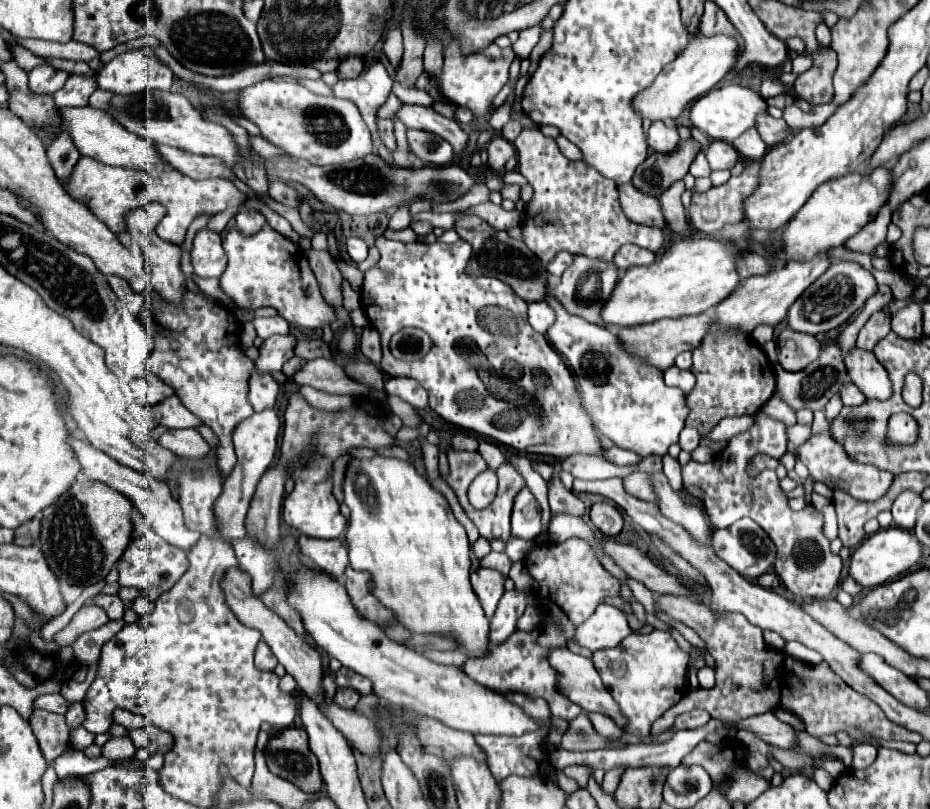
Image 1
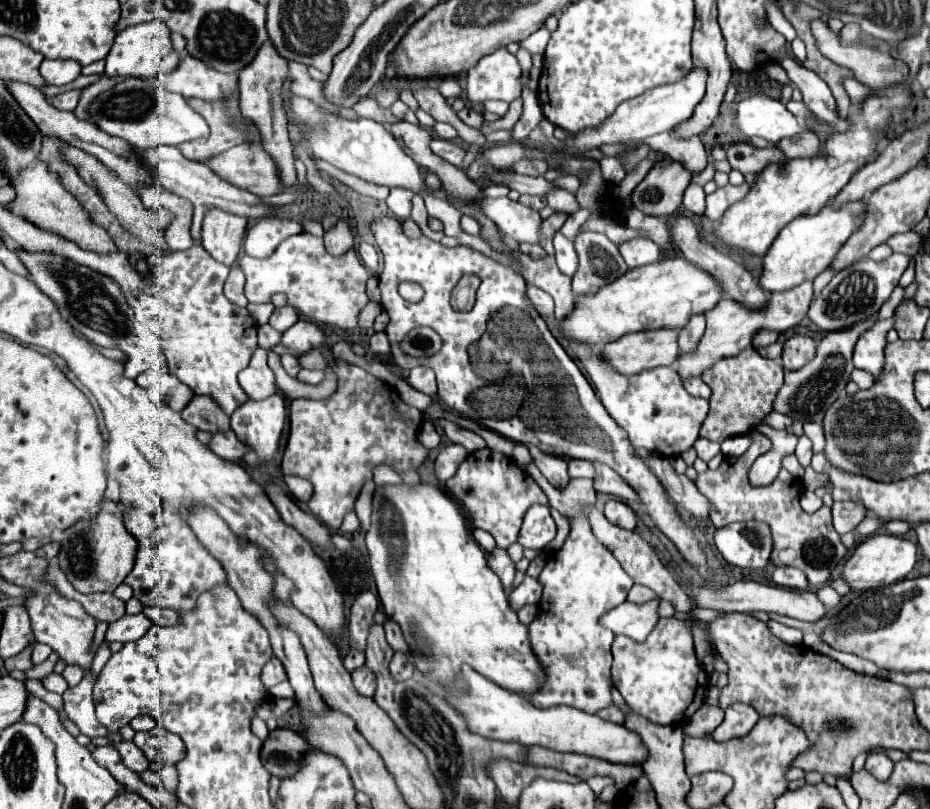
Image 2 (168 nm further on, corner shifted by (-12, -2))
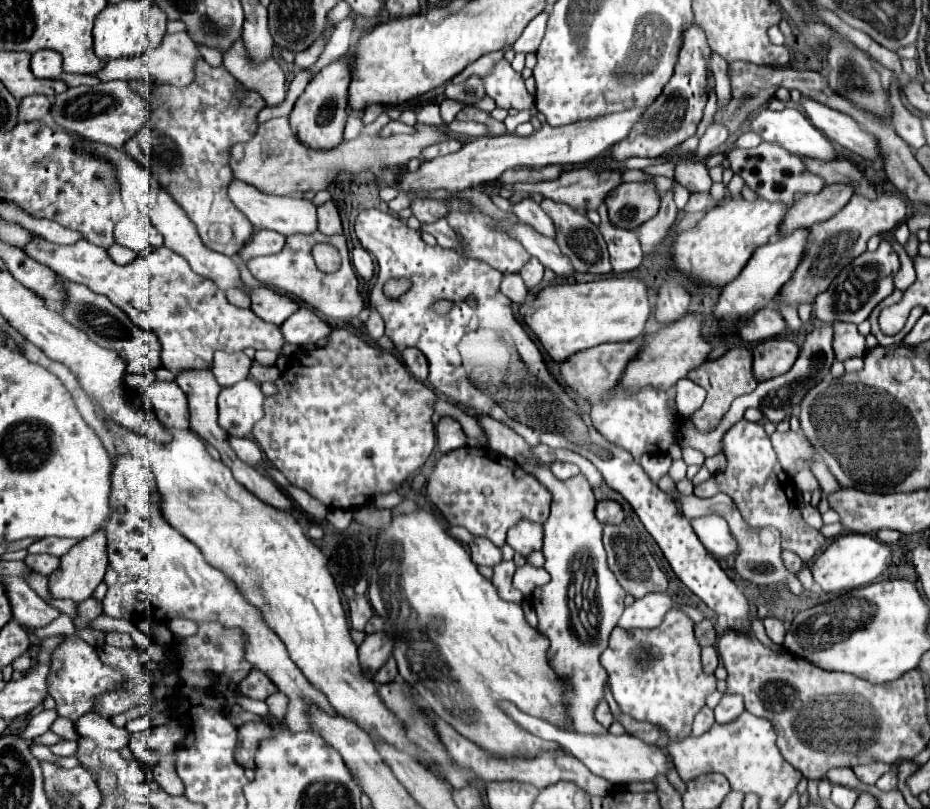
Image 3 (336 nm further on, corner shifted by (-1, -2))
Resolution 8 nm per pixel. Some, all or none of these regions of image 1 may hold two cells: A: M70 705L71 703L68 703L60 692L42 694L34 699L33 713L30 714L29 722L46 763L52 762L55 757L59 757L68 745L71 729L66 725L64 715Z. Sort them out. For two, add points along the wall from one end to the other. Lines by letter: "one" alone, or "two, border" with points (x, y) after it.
A: two, border (33, 710), (42, 708), (63, 715)

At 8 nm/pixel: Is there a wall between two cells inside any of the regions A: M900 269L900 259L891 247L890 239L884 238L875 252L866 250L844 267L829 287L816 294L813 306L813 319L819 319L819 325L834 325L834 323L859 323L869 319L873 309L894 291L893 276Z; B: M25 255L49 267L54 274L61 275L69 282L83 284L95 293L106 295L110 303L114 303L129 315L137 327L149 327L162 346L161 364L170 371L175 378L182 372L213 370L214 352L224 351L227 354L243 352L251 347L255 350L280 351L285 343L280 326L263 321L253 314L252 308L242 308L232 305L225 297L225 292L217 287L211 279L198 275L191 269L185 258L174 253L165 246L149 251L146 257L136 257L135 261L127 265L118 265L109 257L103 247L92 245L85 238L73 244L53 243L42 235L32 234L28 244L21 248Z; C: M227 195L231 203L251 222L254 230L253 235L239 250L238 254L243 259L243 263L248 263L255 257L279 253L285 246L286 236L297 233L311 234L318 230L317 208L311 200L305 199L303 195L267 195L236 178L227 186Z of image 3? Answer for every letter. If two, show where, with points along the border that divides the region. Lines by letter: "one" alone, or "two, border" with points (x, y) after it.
A: one
B: one
C: two, border (254, 231), (269, 228), (277, 230), (285, 236)

